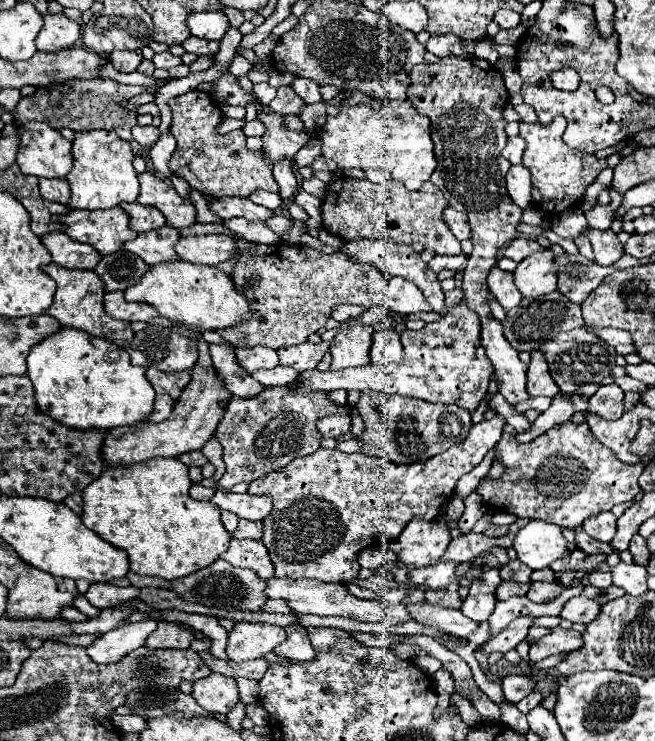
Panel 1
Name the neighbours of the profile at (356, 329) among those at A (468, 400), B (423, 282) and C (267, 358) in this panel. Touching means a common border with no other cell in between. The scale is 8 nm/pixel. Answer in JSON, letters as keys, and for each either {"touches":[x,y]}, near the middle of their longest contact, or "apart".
{"A":{"touches":[349,367]},"B":"apart","C":"apart"}

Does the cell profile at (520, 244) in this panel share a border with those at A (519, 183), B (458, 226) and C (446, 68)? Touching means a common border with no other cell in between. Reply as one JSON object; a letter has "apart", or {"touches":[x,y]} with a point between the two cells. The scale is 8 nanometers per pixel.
{"A":"apart","B":"apart","C":{"touches":[507,245]}}

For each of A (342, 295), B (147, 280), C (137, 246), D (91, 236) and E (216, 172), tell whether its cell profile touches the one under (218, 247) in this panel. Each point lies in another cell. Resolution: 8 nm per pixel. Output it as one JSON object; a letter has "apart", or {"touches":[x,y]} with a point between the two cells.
{"A":{"touches":[237,248]},"B":{"touches":[196,262]},"C":{"touches":[175,247]},"D":"apart","E":"apart"}

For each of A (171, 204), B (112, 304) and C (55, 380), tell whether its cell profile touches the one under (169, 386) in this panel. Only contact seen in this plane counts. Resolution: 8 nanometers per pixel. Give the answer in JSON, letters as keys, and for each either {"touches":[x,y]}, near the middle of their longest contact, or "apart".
{"A":"apart","B":"apart","C":{"touches":[150,382]}}

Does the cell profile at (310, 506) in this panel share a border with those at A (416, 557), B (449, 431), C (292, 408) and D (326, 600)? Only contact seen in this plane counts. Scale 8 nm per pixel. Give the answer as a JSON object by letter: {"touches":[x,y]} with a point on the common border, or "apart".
{"A":{"touches":[419,518]},"B":{"touches":[420,460]},"C":{"touches":[284,466]},"D":{"touches":[310,578]}}

